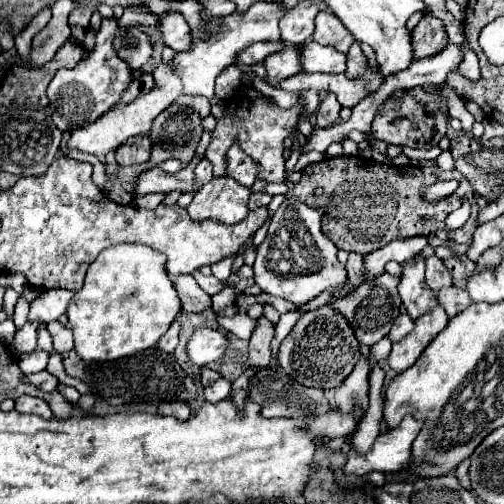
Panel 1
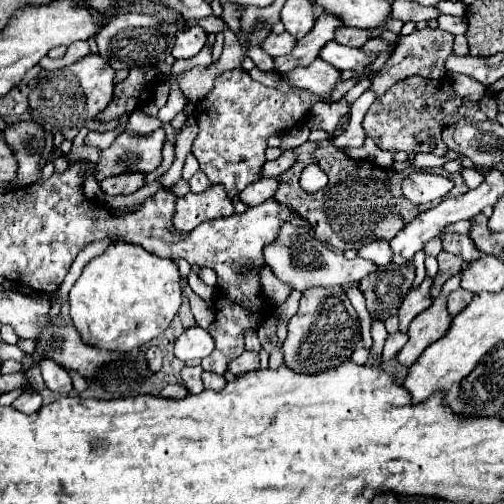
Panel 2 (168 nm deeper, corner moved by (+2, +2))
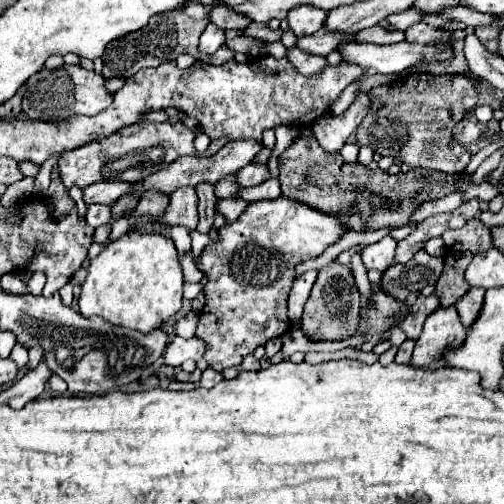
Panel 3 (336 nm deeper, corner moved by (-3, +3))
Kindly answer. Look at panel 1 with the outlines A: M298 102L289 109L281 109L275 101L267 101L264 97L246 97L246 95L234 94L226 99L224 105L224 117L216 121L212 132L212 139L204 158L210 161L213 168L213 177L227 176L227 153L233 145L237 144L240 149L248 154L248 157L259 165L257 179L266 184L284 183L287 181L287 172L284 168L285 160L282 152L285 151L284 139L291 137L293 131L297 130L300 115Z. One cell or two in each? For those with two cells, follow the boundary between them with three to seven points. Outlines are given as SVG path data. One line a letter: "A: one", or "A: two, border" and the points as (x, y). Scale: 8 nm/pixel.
A: one

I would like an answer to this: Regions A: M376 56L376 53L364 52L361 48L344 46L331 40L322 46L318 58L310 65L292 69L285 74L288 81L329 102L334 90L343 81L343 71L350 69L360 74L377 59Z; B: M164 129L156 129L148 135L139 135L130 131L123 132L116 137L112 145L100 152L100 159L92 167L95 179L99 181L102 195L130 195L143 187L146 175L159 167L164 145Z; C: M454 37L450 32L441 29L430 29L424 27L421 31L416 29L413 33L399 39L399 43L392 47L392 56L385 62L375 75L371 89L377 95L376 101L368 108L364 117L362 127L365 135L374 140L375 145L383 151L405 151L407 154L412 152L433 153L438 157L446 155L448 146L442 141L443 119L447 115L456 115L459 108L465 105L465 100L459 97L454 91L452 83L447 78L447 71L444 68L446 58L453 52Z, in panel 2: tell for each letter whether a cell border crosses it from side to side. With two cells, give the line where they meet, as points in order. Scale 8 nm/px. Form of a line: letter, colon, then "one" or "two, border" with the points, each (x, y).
A: two, border (318, 58), (330, 64), (342, 71)
B: two, border (147, 173), (138, 171), (122, 172), (108, 176), (100, 182)
C: two, border (446, 77), (435, 79), (412, 74), (398, 80), (377, 97)

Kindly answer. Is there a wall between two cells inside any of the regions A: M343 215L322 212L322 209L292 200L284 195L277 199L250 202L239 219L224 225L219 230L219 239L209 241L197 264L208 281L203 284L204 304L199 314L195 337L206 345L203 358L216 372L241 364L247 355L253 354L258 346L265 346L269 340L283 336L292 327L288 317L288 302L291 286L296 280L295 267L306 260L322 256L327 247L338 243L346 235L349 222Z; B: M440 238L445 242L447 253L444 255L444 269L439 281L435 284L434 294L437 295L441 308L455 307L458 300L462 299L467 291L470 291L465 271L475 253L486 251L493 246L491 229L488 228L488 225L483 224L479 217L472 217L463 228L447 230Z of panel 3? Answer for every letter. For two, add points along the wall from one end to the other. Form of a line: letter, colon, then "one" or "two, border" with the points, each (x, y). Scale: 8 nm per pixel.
A: one
B: two, border (447, 252), (450, 250), (467, 250), (473, 255)

